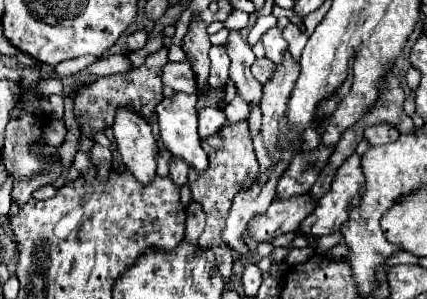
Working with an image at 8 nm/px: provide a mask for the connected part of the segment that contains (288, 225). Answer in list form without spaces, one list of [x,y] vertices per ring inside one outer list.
[[[296,195],[290,199],[280,199],[270,205],[270,209],[258,219],[250,221],[250,251],[256,251],[256,245],[262,241],[274,241],[274,237],[296,231],[300,221],[310,215],[316,207],[316,201],[306,195]]]

